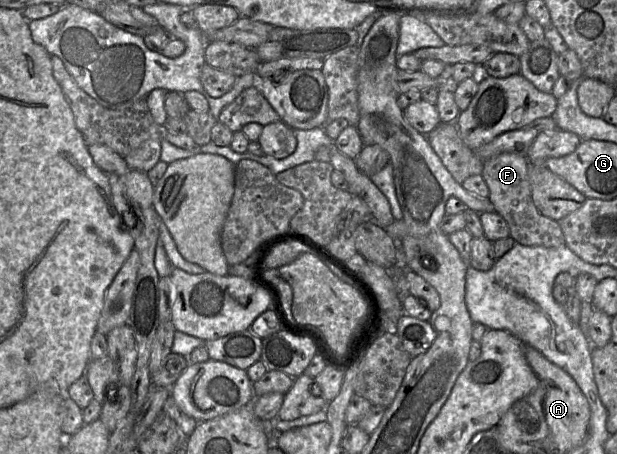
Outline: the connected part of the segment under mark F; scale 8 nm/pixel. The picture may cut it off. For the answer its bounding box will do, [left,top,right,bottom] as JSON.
[482,152,565,248]

